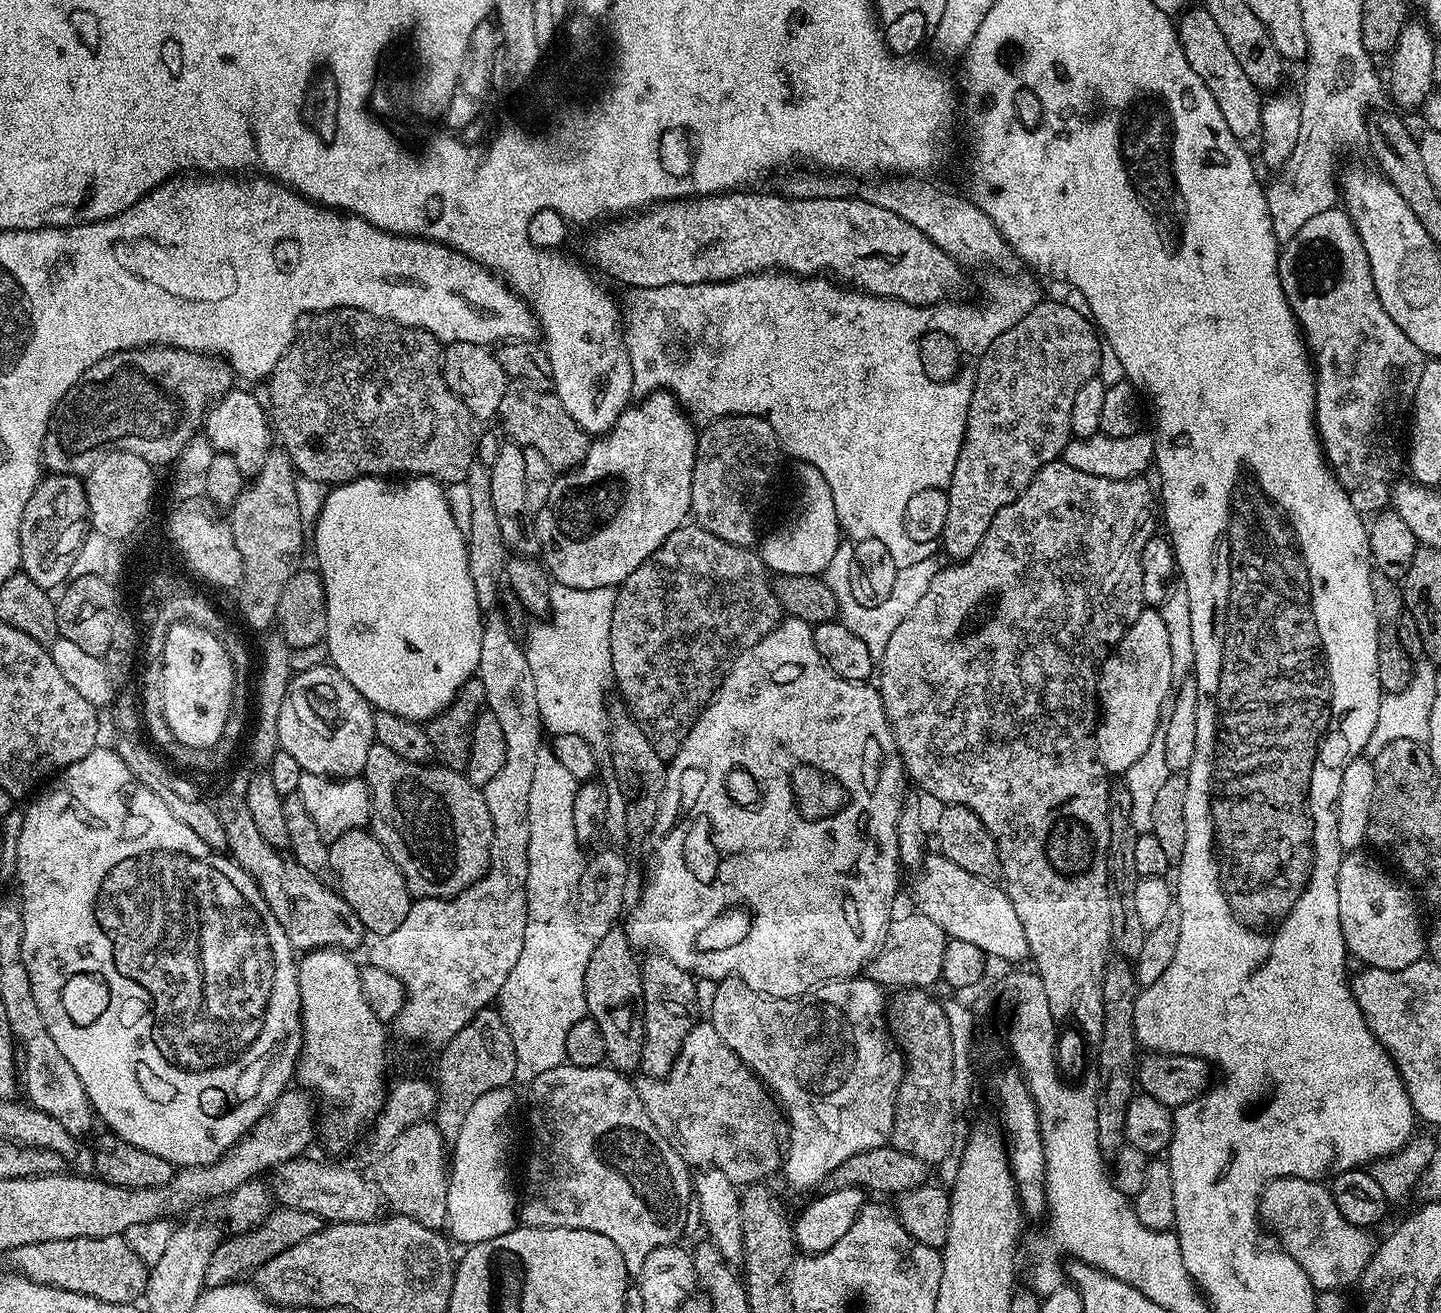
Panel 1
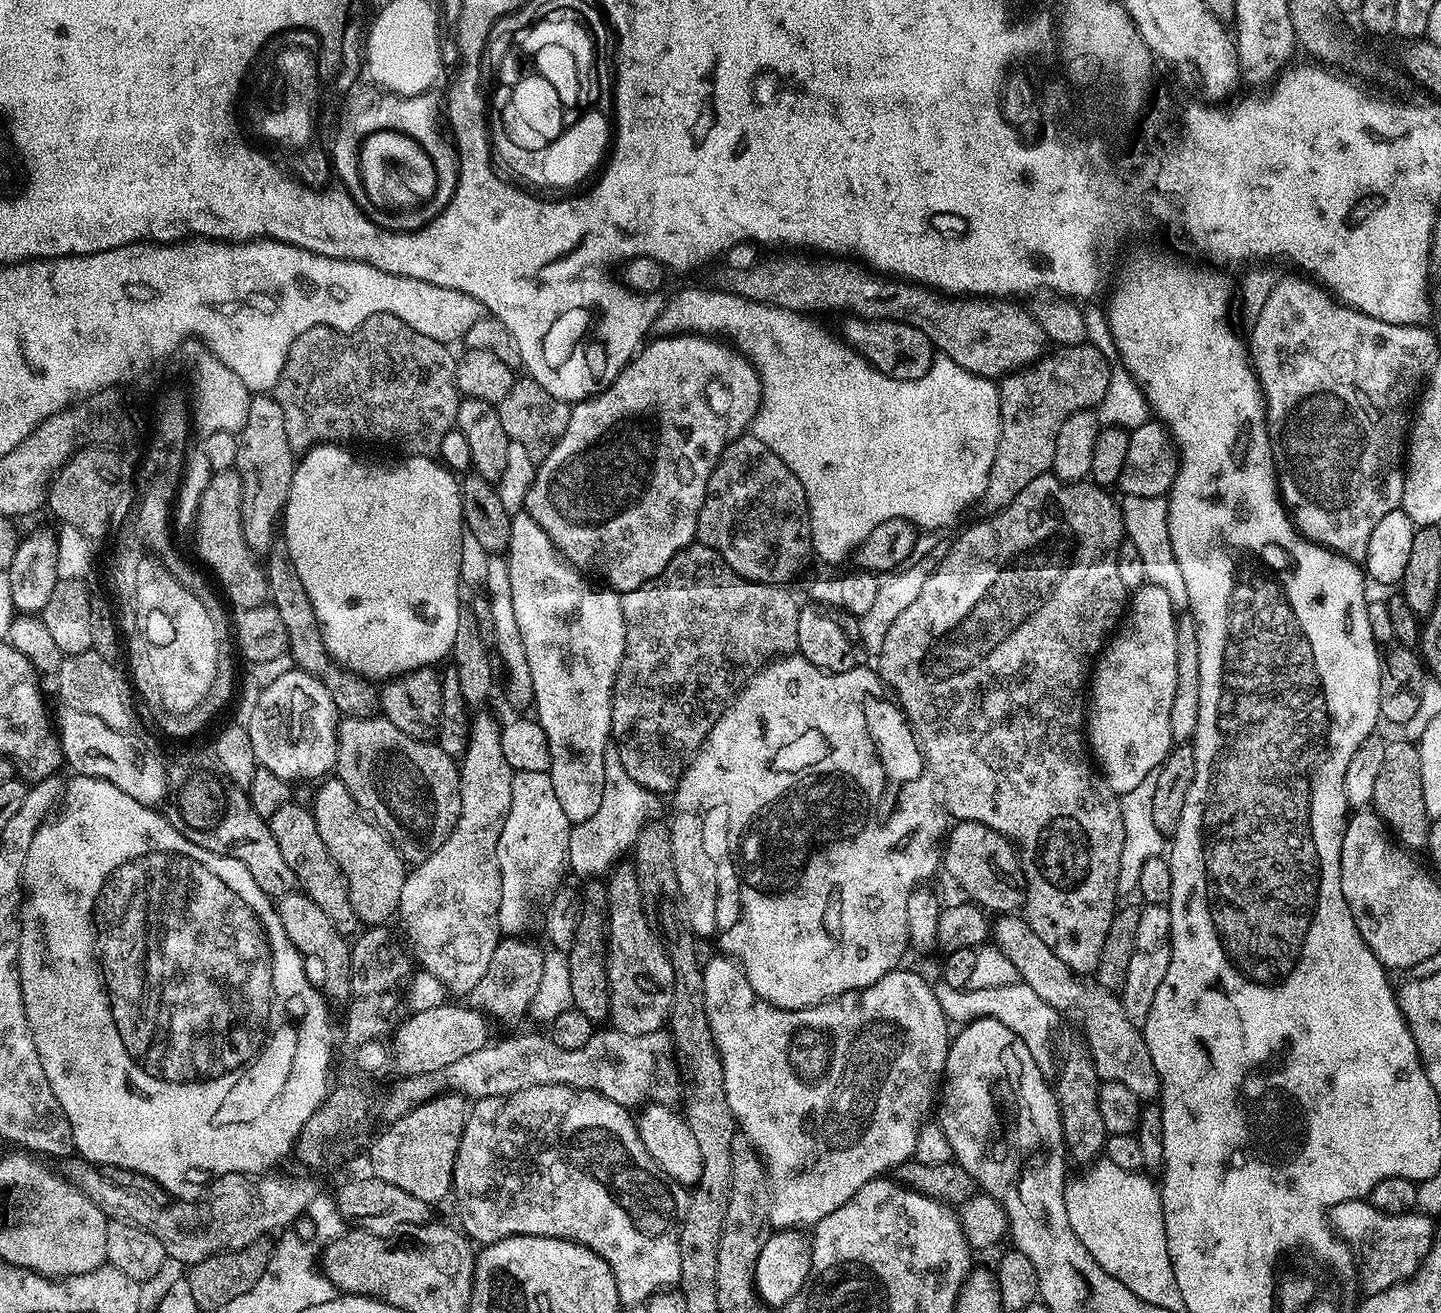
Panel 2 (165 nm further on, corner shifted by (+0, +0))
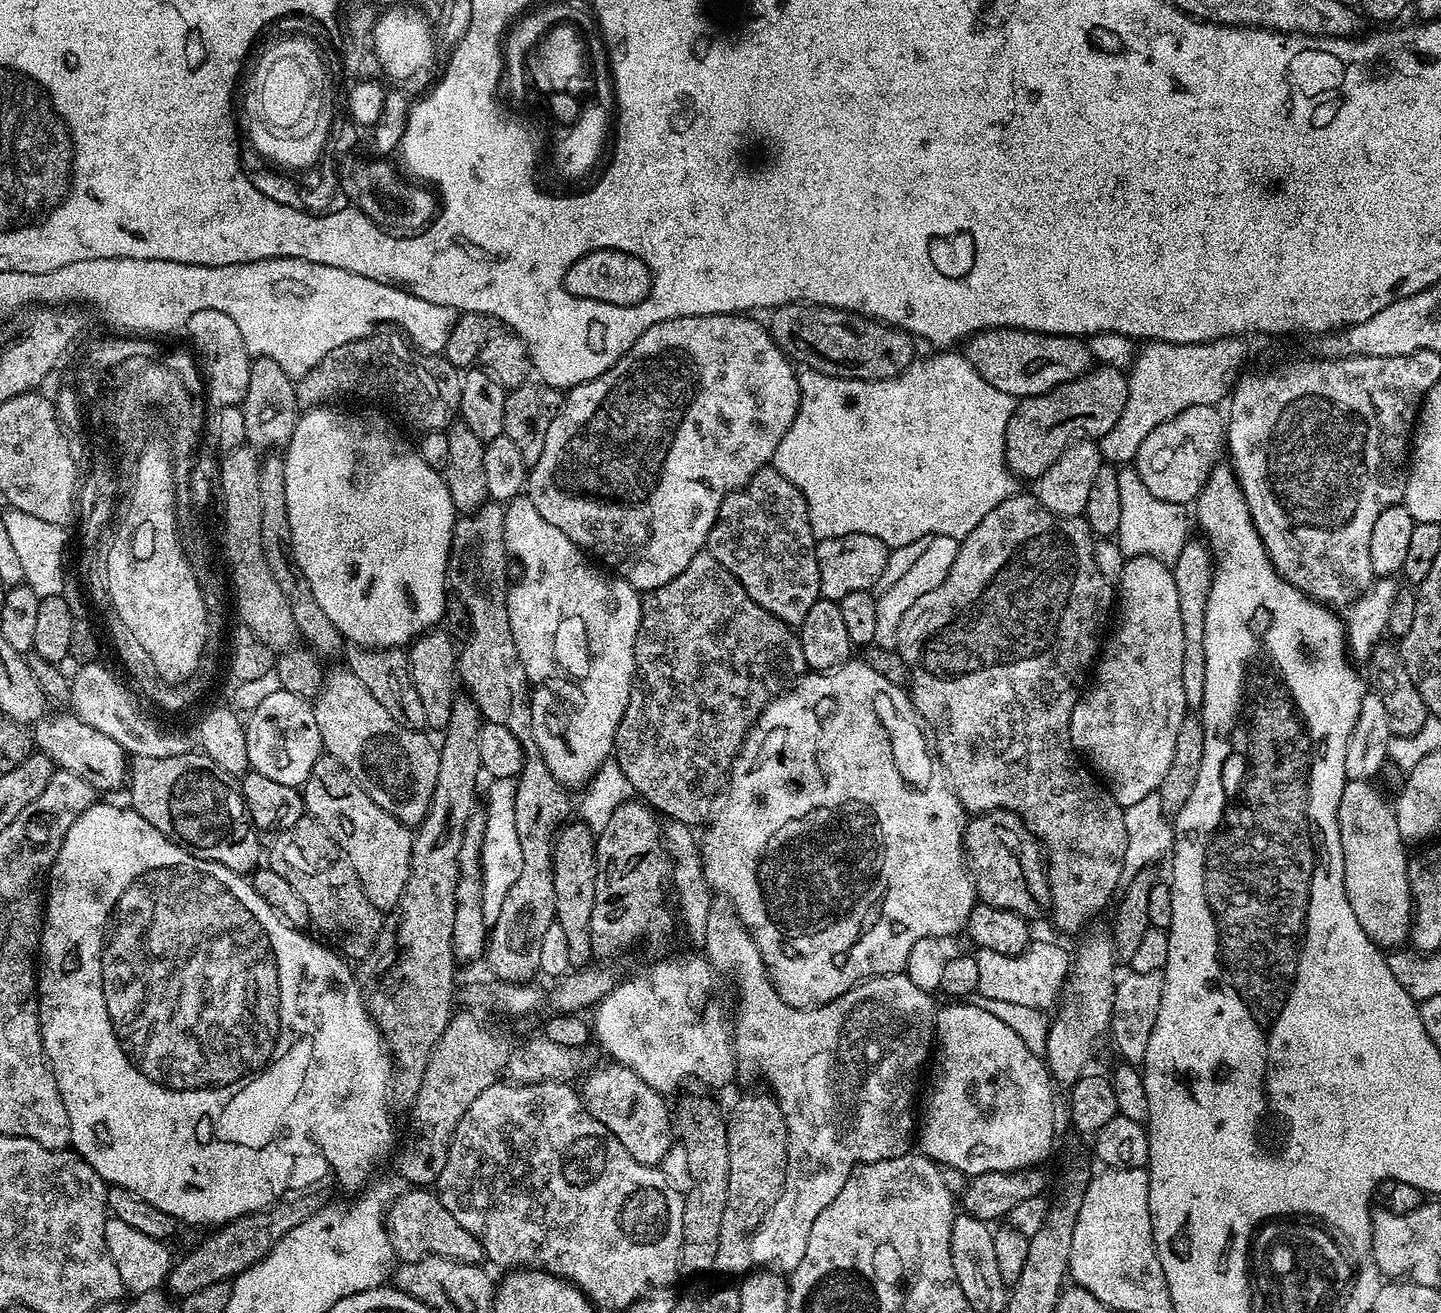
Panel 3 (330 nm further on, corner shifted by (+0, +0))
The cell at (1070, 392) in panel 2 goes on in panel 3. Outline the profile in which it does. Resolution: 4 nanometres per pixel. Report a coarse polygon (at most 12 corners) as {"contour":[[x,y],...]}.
{"contour":[[1093,367],[1023,397],[1006,426],[1016,478],[1122,418],[1128,376]]}

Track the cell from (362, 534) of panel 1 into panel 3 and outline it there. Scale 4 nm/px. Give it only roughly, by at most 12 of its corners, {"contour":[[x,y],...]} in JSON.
{"contour":[[336,406],[283,453],[290,555],[341,637],[444,616],[458,513]]}

